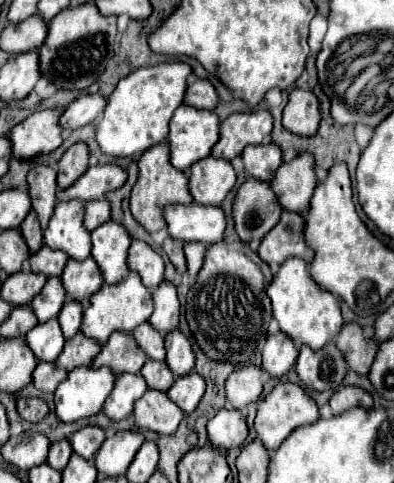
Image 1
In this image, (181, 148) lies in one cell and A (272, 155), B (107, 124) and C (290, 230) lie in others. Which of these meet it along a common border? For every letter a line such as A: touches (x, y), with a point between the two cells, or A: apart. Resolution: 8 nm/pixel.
A: apart
B: touches (170, 118)
C: apart

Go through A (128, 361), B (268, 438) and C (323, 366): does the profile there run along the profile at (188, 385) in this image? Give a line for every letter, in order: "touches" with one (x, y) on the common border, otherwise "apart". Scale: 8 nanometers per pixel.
A: apart
B: apart
C: apart

